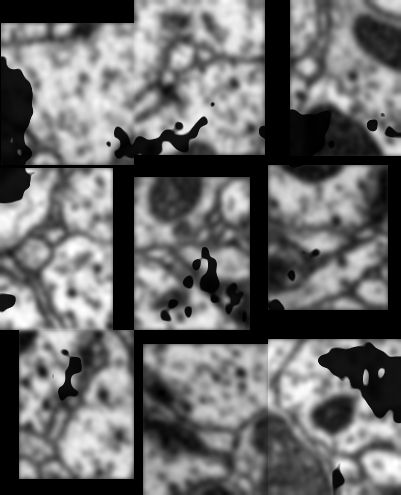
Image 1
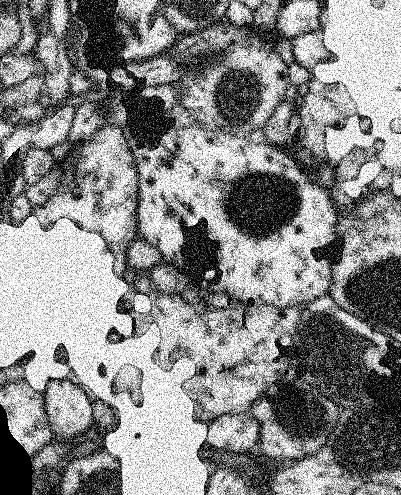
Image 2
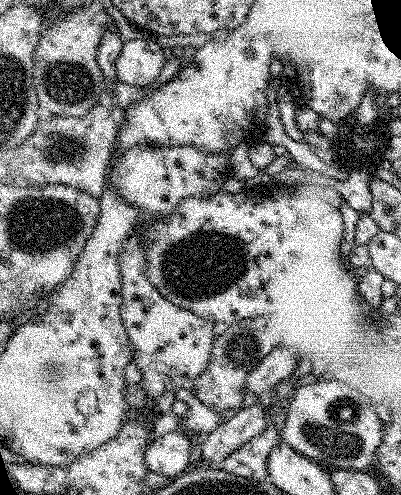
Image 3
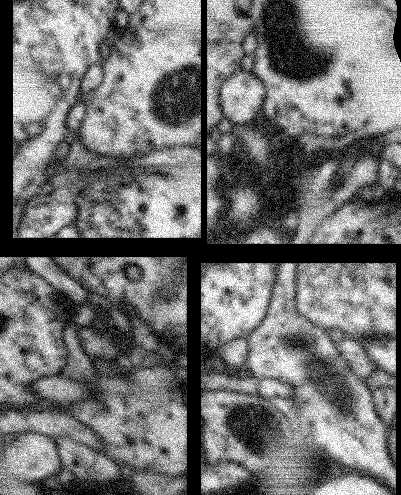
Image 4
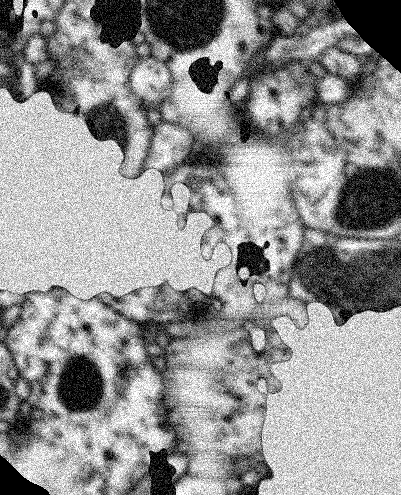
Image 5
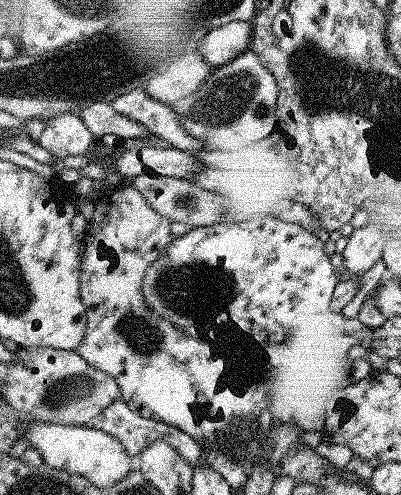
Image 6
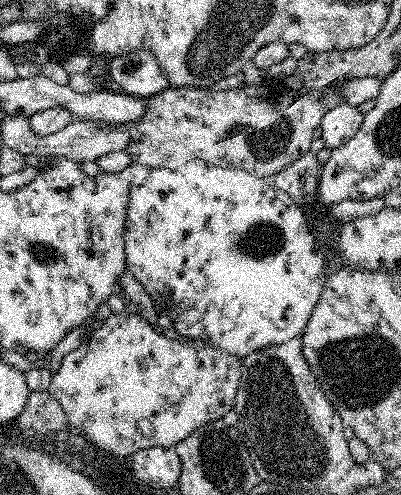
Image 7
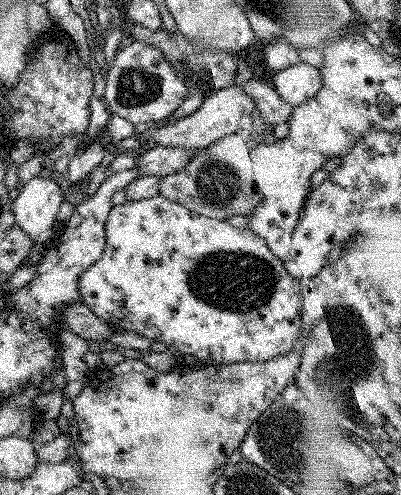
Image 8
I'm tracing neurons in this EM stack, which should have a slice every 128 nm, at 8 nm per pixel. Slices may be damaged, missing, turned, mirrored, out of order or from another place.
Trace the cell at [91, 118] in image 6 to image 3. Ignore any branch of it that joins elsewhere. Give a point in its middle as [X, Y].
[249, 422]

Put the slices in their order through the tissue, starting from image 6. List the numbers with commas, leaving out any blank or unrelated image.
6, 3, 8, 2, 7, 5, 1, 4

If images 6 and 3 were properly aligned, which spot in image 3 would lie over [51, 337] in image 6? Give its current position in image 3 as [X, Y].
[78, 284]

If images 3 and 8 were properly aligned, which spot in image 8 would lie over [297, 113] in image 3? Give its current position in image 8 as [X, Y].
[59, 380]

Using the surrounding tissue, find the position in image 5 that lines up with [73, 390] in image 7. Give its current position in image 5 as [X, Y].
[222, 438]

